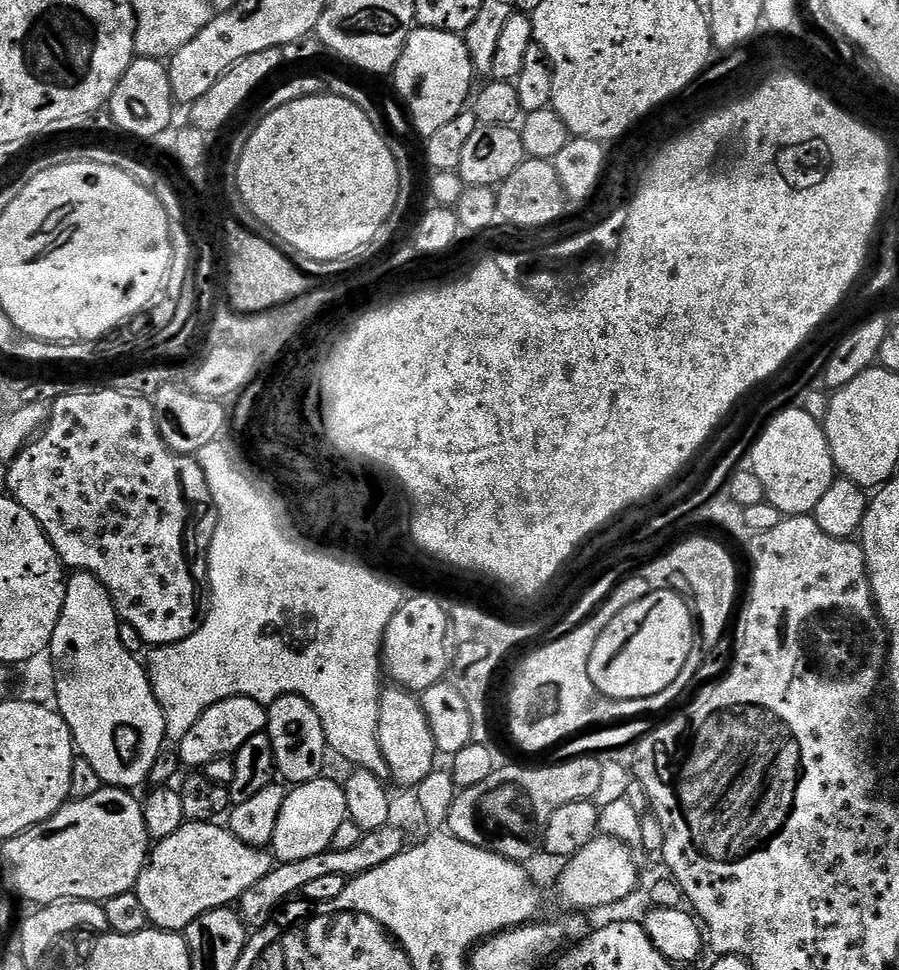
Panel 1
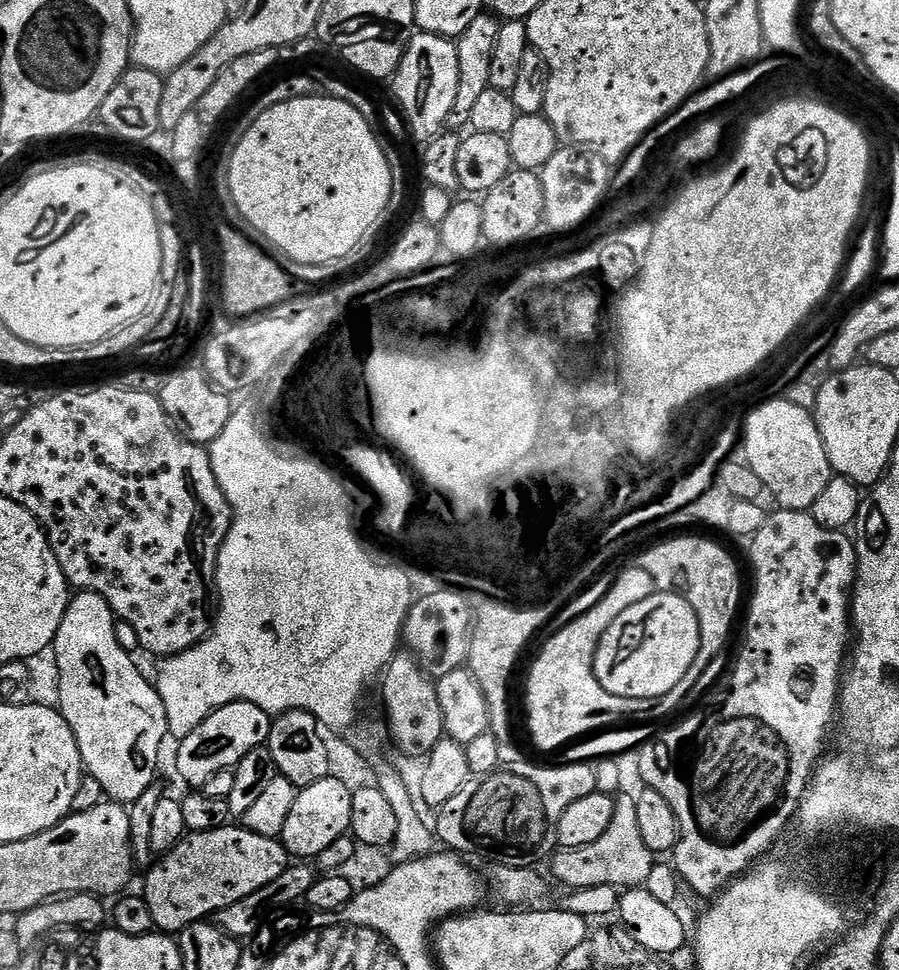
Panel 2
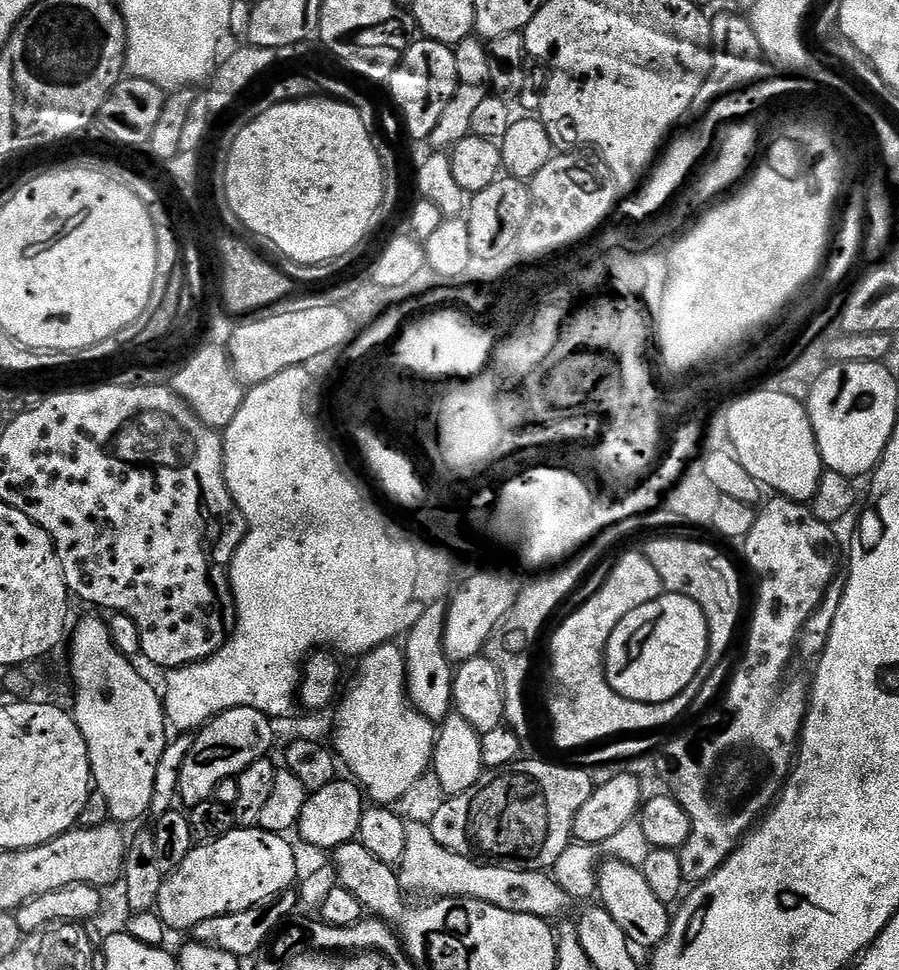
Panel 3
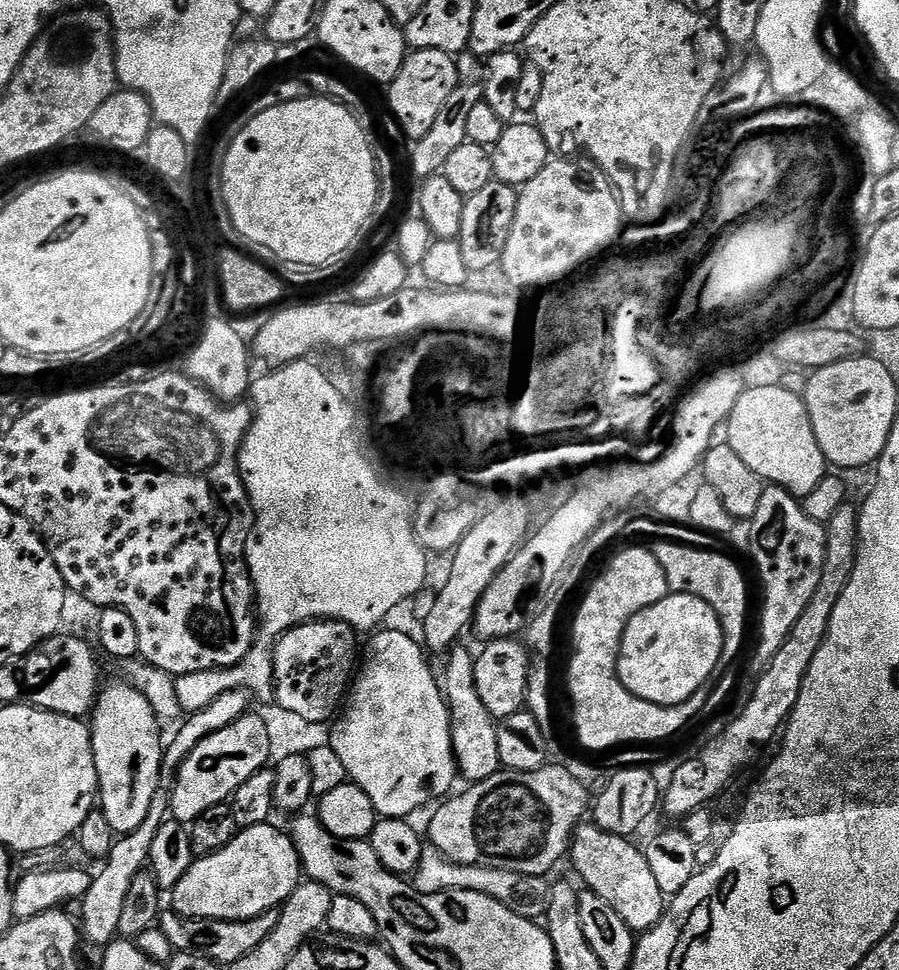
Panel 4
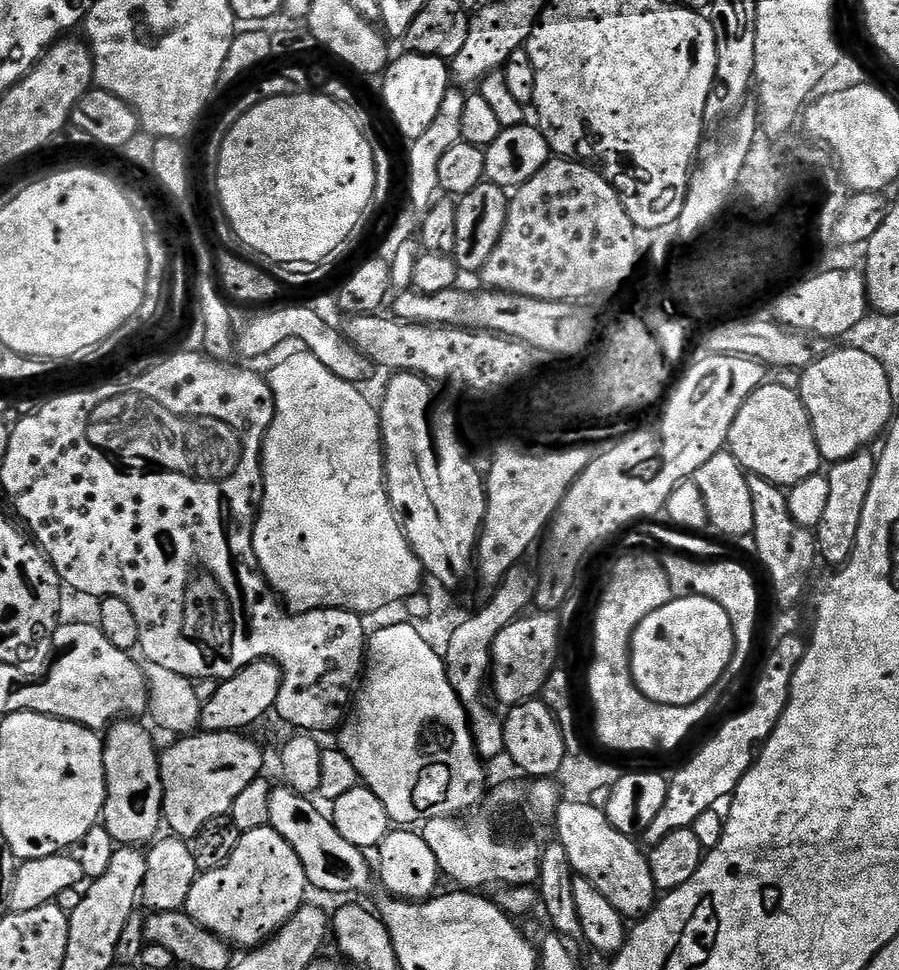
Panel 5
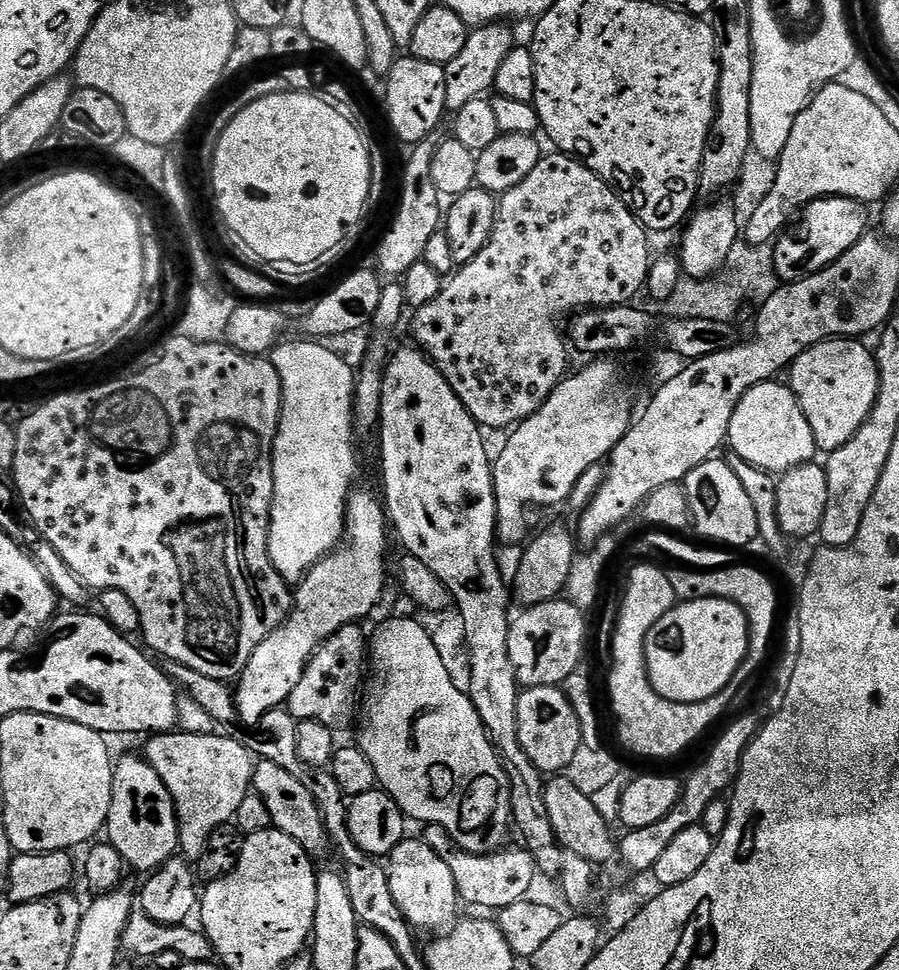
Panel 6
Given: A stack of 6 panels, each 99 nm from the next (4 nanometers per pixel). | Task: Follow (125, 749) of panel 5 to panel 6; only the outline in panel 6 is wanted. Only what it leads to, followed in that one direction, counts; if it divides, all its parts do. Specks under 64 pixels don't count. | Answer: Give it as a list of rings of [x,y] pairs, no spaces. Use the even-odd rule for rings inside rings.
[[[143,755],[124,756],[112,769],[112,801],[106,825],[107,843],[118,850],[129,869],[151,874],[177,855],[180,846],[180,823],[170,790]]]

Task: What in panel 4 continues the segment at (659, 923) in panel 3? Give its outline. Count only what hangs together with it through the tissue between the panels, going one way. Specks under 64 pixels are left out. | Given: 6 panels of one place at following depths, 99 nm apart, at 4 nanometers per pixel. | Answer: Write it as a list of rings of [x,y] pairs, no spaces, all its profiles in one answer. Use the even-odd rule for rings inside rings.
[[[584,822],[572,834],[570,861],[578,875],[584,879],[583,887],[610,902],[622,922],[632,928],[633,933],[643,934],[664,916],[666,897],[658,890],[658,882],[646,862],[643,851],[632,845],[631,839],[615,836],[602,830],[594,822]]]

